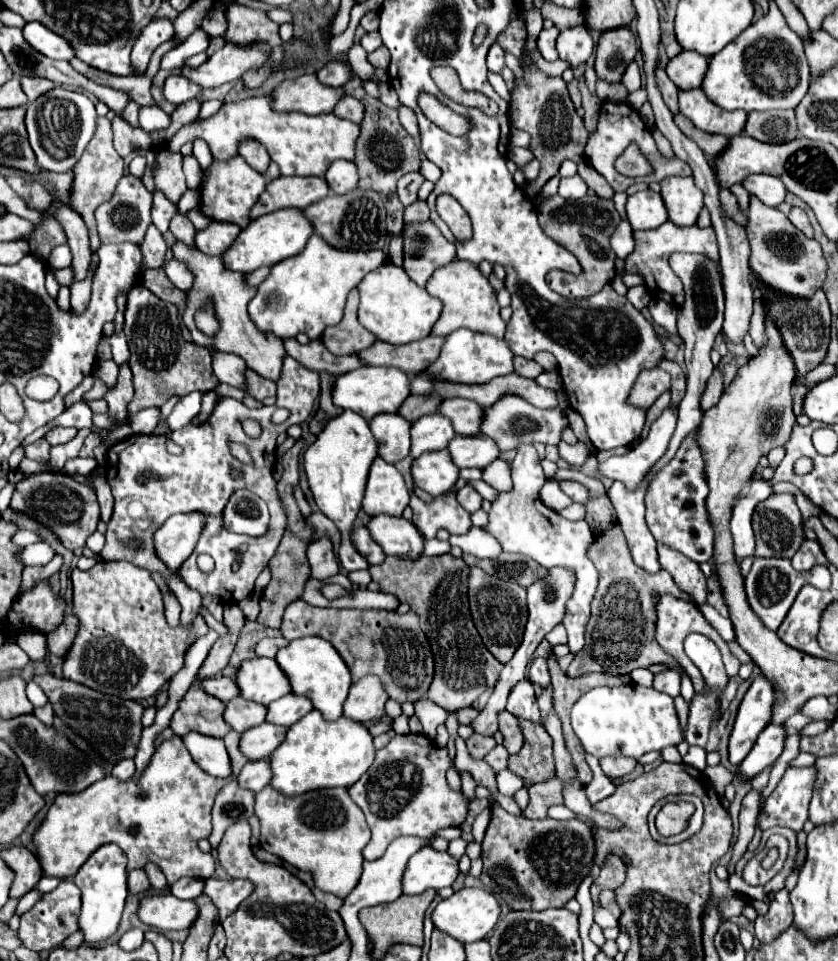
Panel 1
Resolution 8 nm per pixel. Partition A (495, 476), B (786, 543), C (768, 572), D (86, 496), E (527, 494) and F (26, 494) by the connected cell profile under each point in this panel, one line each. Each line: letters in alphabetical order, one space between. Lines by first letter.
A
B
C
D F
E

